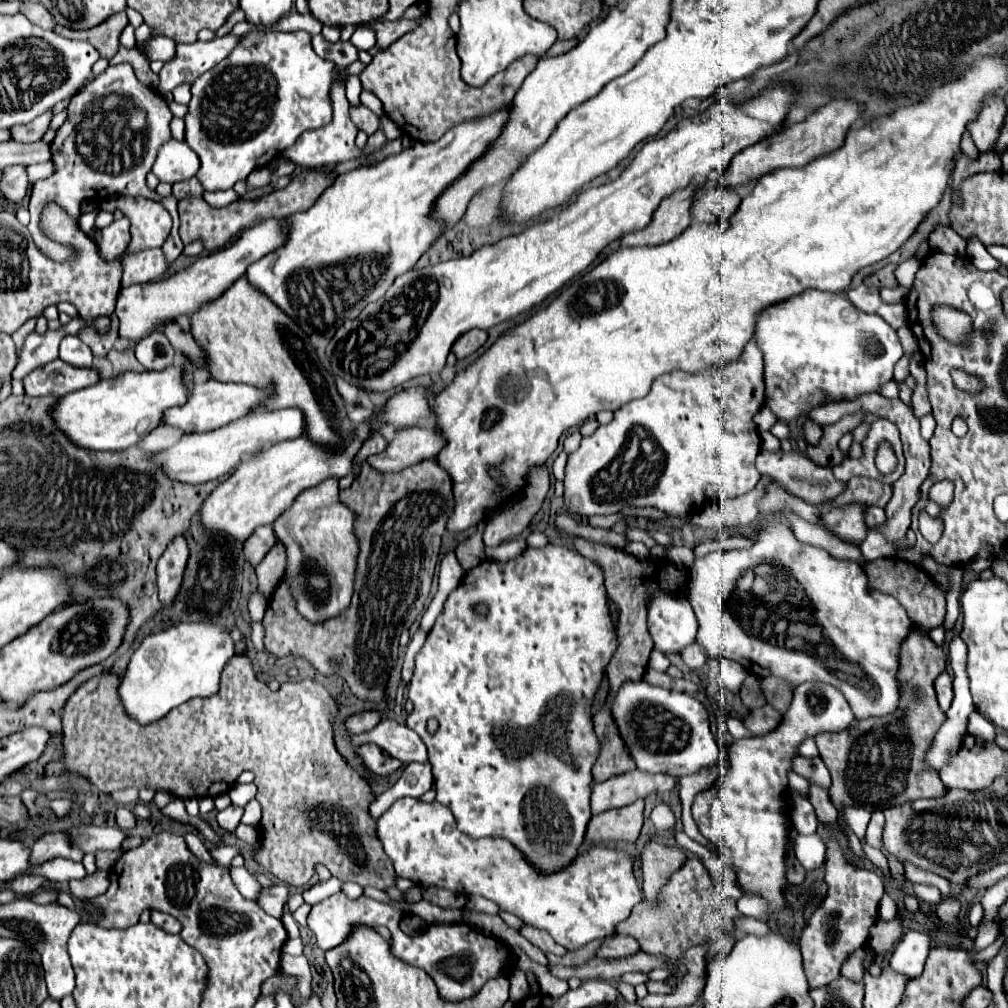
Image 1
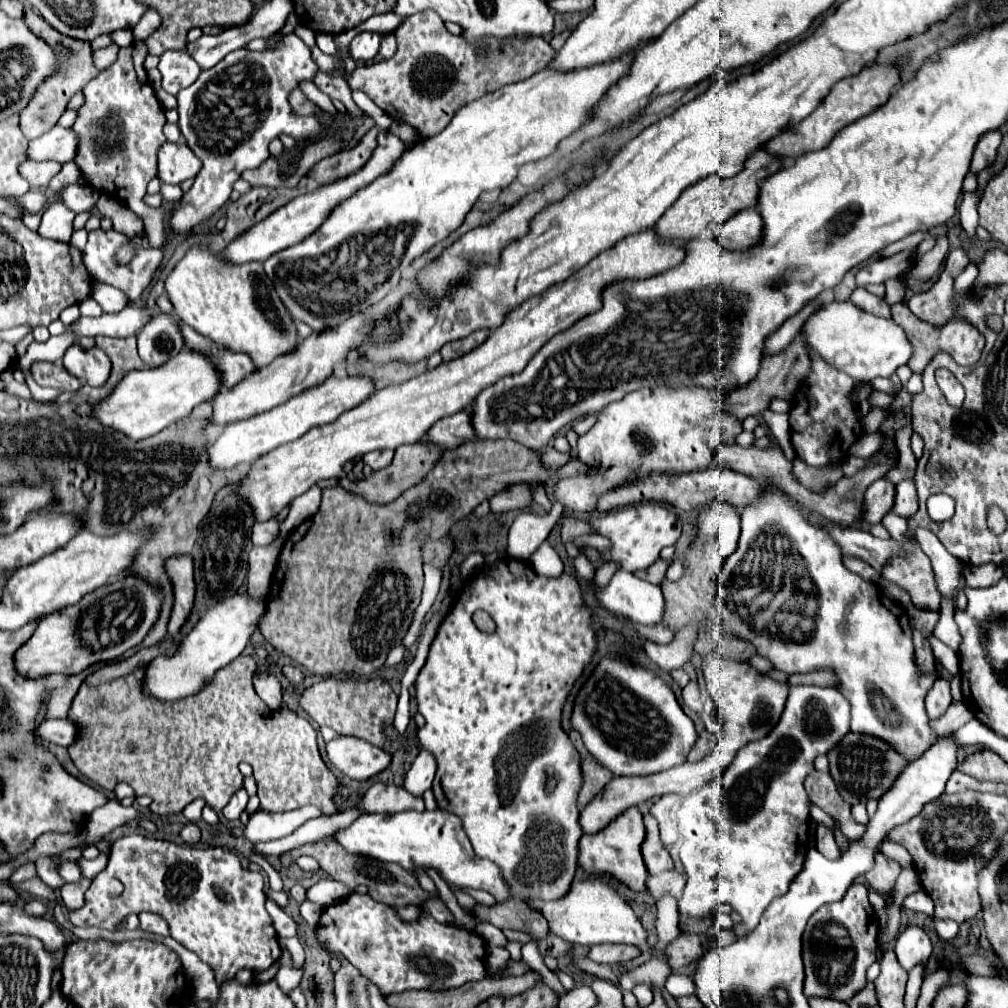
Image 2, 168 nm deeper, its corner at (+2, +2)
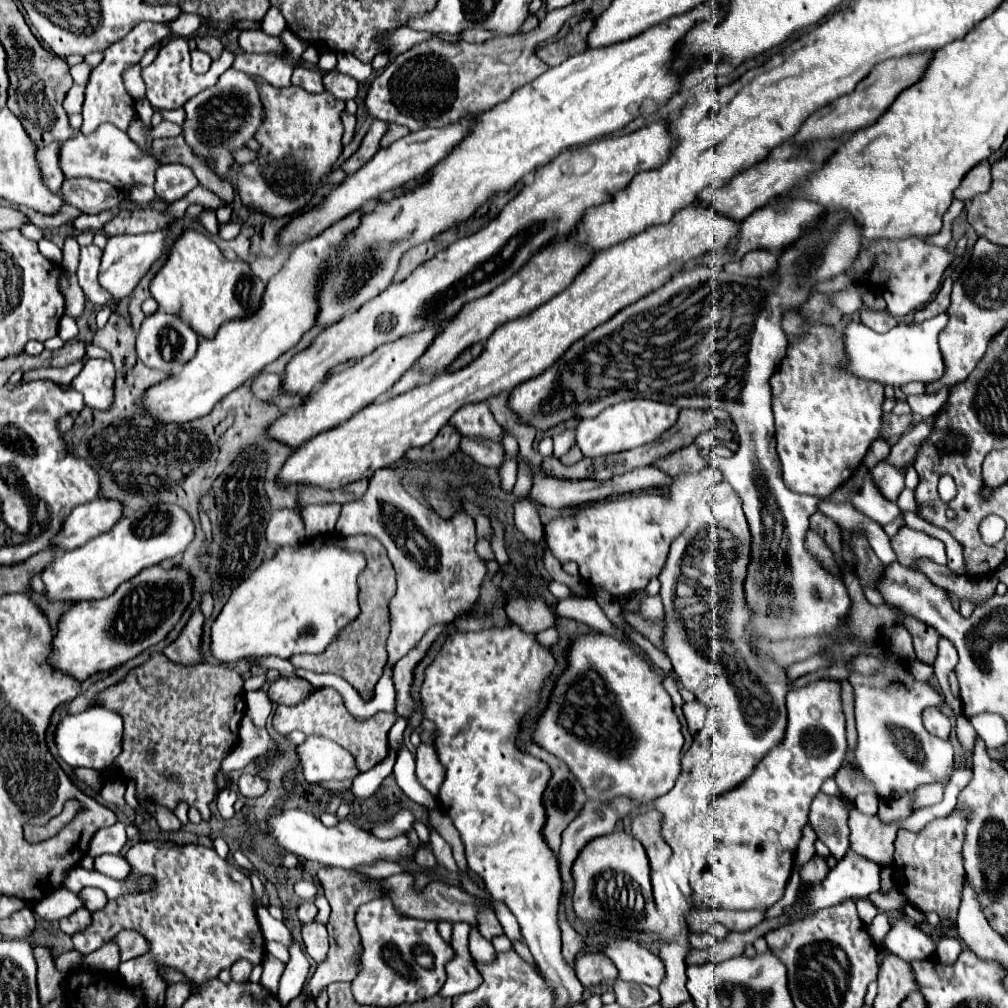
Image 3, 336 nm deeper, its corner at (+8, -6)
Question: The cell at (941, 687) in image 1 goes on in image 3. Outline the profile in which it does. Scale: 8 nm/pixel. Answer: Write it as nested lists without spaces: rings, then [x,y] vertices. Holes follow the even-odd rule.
[[[928,708],[928,710],[924,710],[922,718],[924,718],[924,726],[926,726],[926,730],[930,734],[934,734],[938,738],[948,738],[950,736],[950,732],[952,732],[952,720],[946,714],[942,714],[940,708]]]

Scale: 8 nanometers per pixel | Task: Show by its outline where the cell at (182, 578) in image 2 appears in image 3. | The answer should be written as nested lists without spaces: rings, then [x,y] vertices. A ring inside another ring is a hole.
[[[196,606],[194,612],[192,612],[192,616],[190,616],[190,620],[184,626],[184,630],[180,632],[180,636],[164,648],[164,654],[172,662],[188,664],[188,662],[200,662],[202,660],[200,654],[198,654],[198,644],[200,644],[200,634],[202,634],[202,622],[204,622],[202,610],[200,610],[200,606]]]

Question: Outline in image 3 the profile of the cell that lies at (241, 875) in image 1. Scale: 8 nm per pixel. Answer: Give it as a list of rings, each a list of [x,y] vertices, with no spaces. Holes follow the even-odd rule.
[[[292,936],[290,962],[284,968],[284,974],[280,978],[280,988],[278,988],[278,994],[276,994],[276,998],[280,1000],[282,1006],[288,1006],[288,1002],[294,1000],[302,992],[302,986],[308,978],[308,970],[310,970],[310,962],[304,956],[298,940]]]

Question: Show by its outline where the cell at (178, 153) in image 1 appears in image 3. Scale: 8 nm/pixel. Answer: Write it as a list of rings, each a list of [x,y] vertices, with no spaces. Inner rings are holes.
[[[162,164],[156,170],[156,196],[162,198],[164,202],[174,202],[188,194],[194,186],[198,186],[196,176],[192,174],[190,168],[182,164]]]

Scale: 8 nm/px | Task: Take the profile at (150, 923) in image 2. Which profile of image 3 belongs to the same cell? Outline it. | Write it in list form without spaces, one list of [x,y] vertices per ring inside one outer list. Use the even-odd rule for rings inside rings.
[[[122,930],[120,934],[116,934],[114,940],[120,946],[122,960],[130,960],[130,958],[136,958],[136,956],[142,956],[142,954],[146,954],[150,950],[148,940],[144,936],[140,936],[140,932],[136,932],[136,930]]]

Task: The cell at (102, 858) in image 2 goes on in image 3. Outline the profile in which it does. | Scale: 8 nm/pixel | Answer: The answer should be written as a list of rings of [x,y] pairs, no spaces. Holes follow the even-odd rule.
[[[103,854],[94,859],[94,869],[111,878],[123,879],[130,873],[131,866],[120,854]]]

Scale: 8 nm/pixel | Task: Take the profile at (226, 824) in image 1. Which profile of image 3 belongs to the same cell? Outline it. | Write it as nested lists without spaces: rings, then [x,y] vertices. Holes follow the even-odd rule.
[[[232,788],[220,790],[216,806],[218,806],[218,812],[220,812],[220,816],[222,816],[224,820],[230,820],[230,818],[234,816],[234,802],[236,802],[236,800],[238,800],[236,790],[232,790]]]

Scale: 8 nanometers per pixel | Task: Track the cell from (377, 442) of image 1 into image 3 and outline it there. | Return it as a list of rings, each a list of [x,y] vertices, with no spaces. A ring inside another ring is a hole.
[[[380,468],[370,478],[370,488],[360,502],[344,504],[336,530],[342,536],[348,534],[370,534],[388,550],[398,574],[398,590],[390,600],[390,638],[388,638],[388,662],[396,664],[434,624],[454,620],[460,612],[470,610],[478,598],[480,584],[486,575],[485,563],[476,554],[476,526],[468,514],[456,514],[452,518],[440,518],[424,502],[410,496],[402,488],[402,478],[392,468]]]

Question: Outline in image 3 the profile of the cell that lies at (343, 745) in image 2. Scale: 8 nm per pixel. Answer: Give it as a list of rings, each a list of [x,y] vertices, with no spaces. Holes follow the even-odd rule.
[[[310,736],[298,748],[304,778],[308,782],[322,782],[322,780],[354,780],[360,770],[356,770],[356,760],[348,750],[340,744],[332,742],[330,738]]]

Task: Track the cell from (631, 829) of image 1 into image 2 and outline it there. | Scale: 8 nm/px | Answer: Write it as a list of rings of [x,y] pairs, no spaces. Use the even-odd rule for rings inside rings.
[[[632,806],[598,834],[588,834],[580,838],[578,864],[584,868],[584,872],[592,876],[610,876],[628,886],[630,890],[642,894],[646,890],[646,878],[648,878],[648,870],[640,852],[644,838],[646,838],[646,828],[642,822],[642,814],[638,812],[638,808]]]

